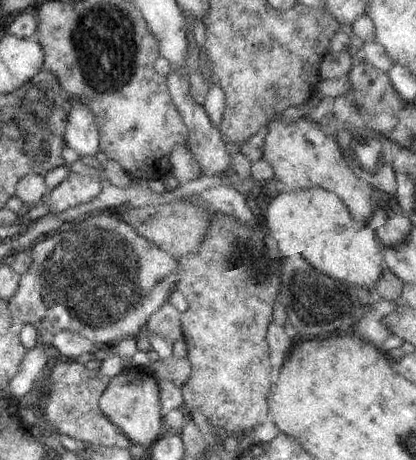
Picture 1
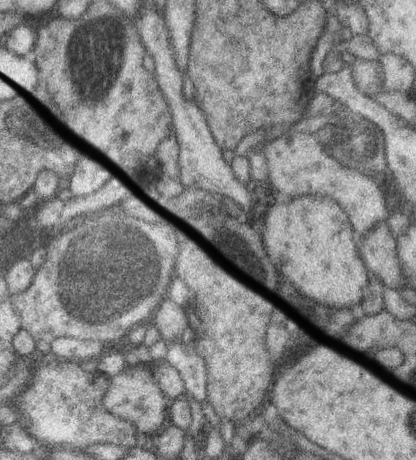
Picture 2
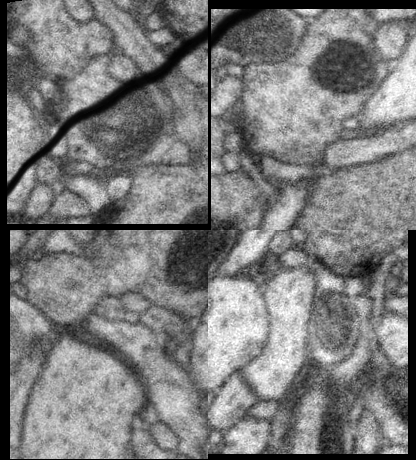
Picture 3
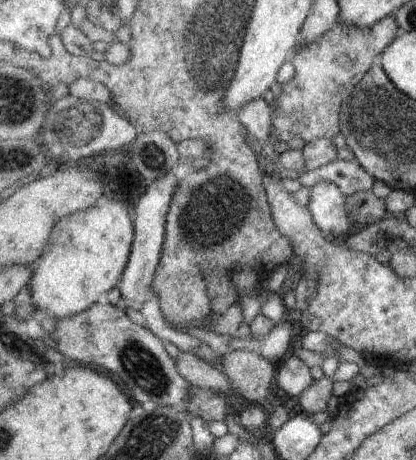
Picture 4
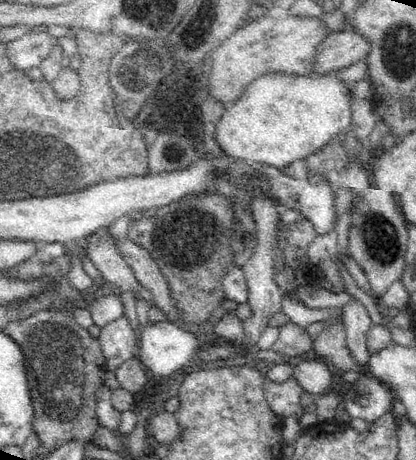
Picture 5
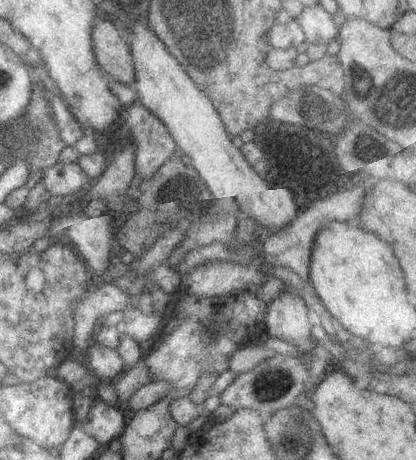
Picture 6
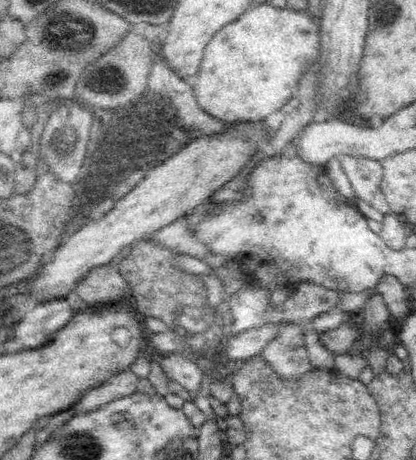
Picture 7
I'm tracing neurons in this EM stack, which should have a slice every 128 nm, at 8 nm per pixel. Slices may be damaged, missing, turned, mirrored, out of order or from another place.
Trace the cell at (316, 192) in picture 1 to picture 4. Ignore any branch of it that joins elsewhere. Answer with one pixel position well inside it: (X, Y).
(83, 260)

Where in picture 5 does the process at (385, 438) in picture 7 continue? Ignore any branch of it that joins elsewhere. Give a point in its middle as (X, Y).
(323, 450)

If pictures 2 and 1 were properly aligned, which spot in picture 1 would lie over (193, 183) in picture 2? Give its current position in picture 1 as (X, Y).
(196, 176)

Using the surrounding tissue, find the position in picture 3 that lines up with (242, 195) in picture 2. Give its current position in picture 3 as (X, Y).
(255, 247)

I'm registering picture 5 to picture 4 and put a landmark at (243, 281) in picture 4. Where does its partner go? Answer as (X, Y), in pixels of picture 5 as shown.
(253, 285)

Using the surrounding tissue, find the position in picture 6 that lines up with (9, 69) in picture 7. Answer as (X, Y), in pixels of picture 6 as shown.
(375, 44)

